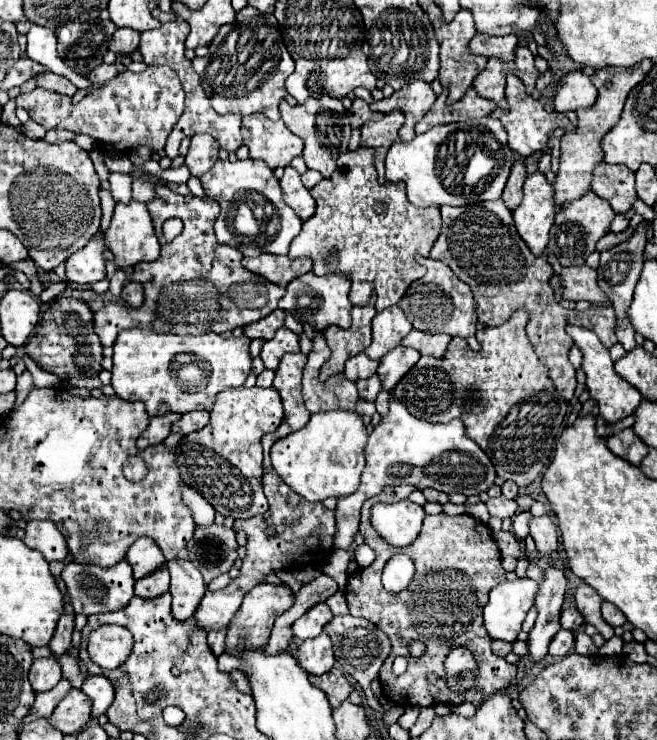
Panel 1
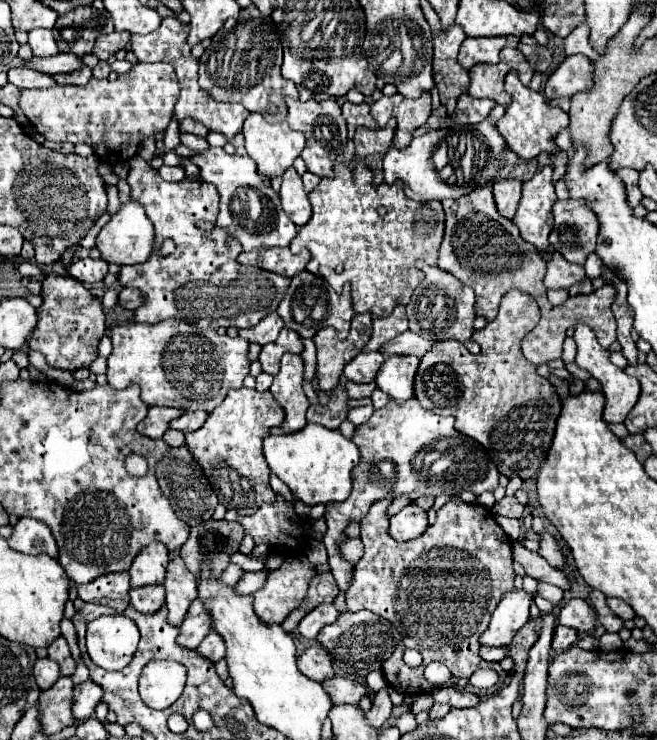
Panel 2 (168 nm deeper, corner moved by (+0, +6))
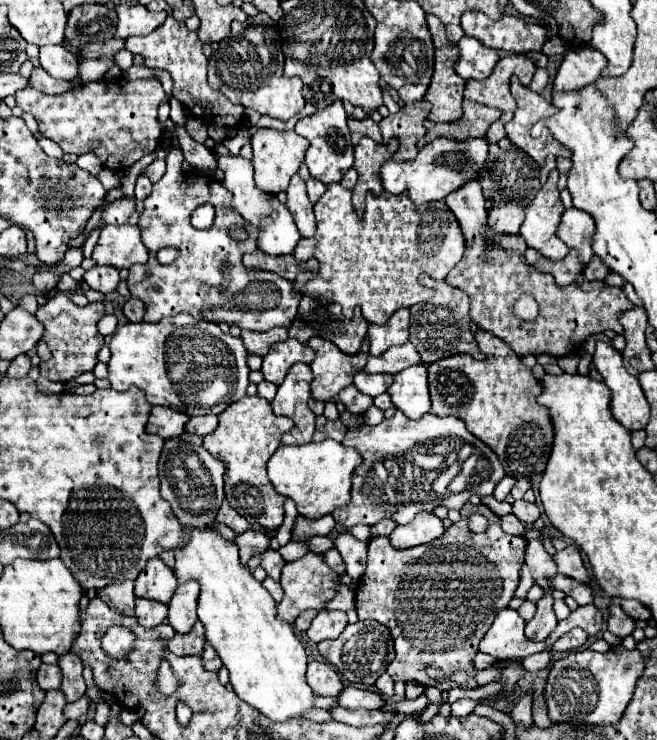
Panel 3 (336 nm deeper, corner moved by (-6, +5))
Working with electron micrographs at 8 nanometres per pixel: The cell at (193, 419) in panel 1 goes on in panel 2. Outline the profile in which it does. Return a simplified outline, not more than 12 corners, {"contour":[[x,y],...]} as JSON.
{"contour":[[185,412],[171,422],[173,430],[195,432],[207,420],[207,412]]}

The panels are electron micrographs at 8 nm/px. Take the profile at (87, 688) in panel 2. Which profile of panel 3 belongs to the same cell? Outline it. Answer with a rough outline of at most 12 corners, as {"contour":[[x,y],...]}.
{"contour":[[87,697],[67,703],[63,713],[67,719],[79,721],[89,713]]}

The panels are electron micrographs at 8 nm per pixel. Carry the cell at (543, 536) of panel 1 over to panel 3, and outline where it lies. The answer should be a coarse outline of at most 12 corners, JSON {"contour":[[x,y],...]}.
{"contour":[[575,545],[553,555],[557,571],[583,581],[589,579]]}

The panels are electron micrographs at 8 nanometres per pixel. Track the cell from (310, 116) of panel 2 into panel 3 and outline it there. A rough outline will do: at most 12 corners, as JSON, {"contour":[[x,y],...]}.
{"contour":[[341,101],[297,121],[305,163],[323,183],[341,181],[353,145]]}

